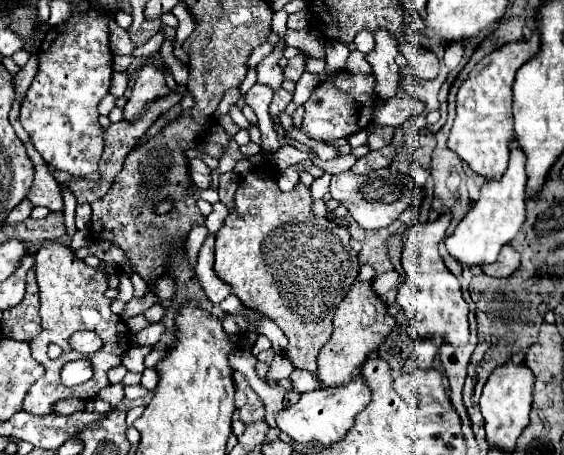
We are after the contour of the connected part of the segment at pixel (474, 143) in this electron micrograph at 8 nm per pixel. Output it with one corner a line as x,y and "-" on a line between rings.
540,37
532,39
532,43
524,43
522,51
518,51
518,43
508,43
502,49
486,55
480,65
474,67
468,81
464,81
456,95
456,119
452,131
448,135
448,147
462,157
472,171
484,177
500,177
508,165
510,149
508,143
514,137
512,127
512,83
518,67
538,53

